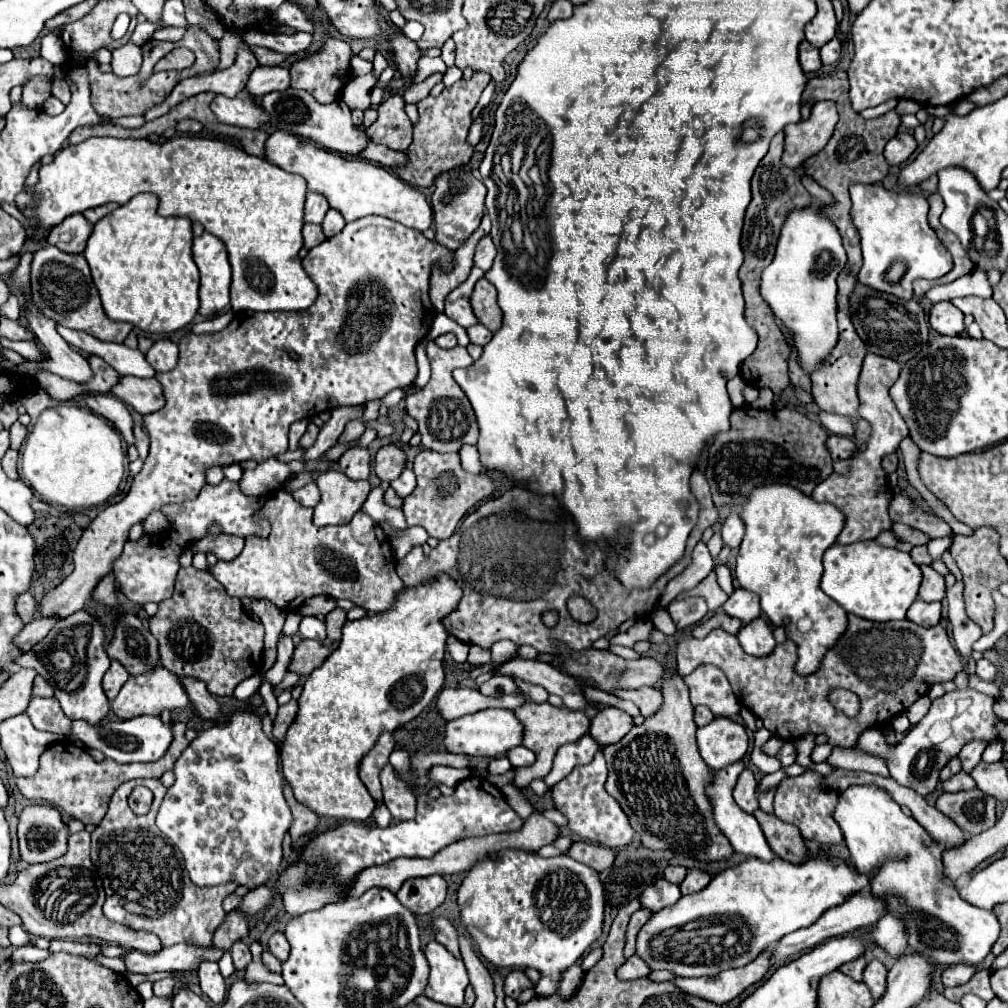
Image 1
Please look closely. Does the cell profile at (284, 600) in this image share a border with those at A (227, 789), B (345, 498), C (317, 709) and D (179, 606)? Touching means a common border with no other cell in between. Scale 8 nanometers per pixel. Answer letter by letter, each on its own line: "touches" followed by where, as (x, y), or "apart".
A: apart
B: touches (331, 525)
C: touches (390, 604)
D: touches (222, 586)

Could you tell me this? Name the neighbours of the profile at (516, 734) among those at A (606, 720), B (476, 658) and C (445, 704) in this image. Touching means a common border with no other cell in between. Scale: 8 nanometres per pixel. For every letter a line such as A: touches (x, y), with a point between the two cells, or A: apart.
A: apart
B: apart
C: touches (480, 710)

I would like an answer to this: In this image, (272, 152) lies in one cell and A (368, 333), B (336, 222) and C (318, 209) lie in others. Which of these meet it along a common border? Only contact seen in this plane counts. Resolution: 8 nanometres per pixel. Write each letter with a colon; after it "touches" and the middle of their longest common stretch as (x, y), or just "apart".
A: touches (387, 218)
B: touches (339, 212)
C: touches (322, 195)

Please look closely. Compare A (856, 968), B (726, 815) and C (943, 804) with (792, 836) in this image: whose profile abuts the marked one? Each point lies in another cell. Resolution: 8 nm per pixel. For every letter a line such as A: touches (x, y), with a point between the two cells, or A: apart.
A: apart
B: touches (764, 835)
C: apart

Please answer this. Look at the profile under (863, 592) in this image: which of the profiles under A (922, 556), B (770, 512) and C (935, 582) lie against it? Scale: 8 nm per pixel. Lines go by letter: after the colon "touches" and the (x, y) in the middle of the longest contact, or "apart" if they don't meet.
A: touches (913, 559)
B: touches (820, 580)
C: touches (921, 580)

